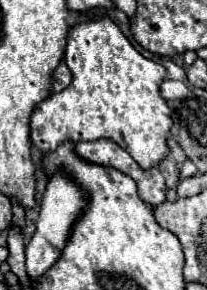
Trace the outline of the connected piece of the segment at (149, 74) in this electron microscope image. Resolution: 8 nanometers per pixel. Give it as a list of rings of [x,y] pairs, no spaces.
[[[109,17],[77,23],[69,29],[65,63],[73,75],[71,85],[59,93],[51,93],[35,107],[31,117],[31,141],[39,151],[55,151],[65,139],[79,143],[107,137],[123,147],[143,169],[157,165],[169,153],[167,133],[171,129],[171,111],[159,93],[167,71],[163,65],[145,59]]]

